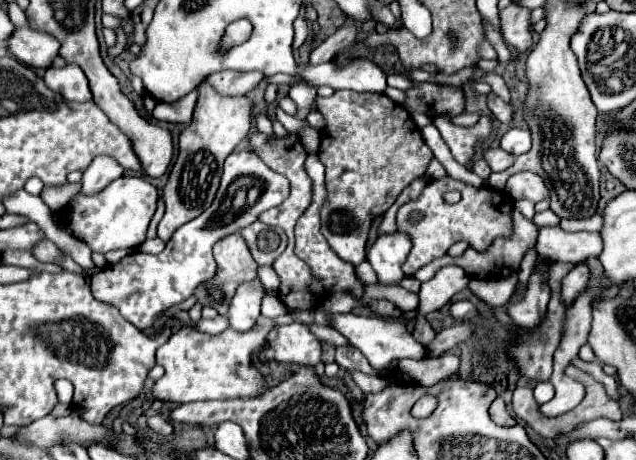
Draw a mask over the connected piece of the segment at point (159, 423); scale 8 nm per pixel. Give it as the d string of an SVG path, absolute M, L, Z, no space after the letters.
M153 413L153 415L147 419L147 427L149 427L153 433L157 433L157 435L171 435L171 431L173 431L171 421L169 421L165 415L157 415L157 413Z

